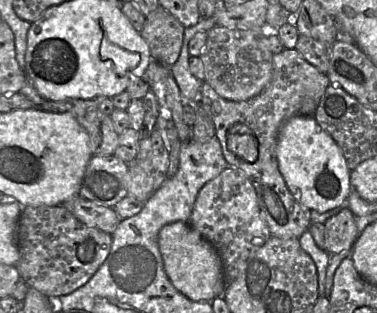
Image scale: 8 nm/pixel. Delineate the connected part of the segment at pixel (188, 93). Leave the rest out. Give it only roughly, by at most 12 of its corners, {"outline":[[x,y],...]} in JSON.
{"outline":[[188,44],[169,70],[184,103],[198,111],[203,81],[189,69]]}

